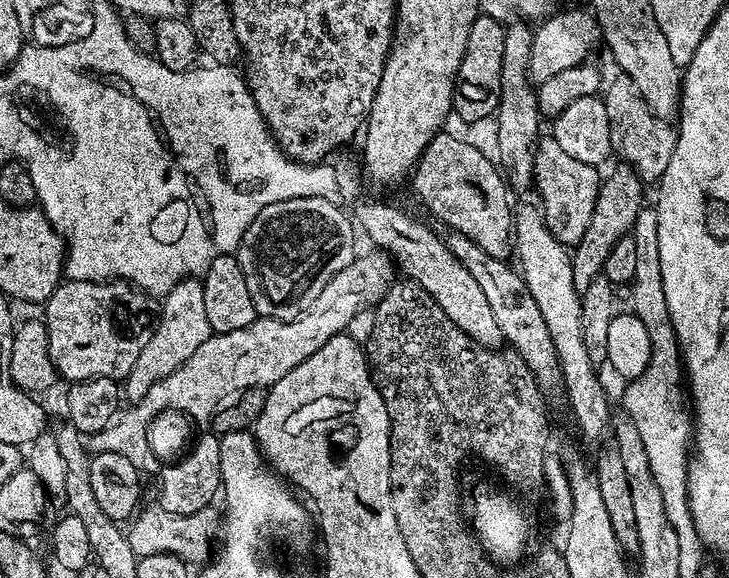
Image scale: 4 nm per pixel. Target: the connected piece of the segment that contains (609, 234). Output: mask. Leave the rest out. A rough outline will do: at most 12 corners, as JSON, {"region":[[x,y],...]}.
{"region":[[631,163],[603,177],[586,234],[573,284],[593,287],[640,216],[646,184]]}

